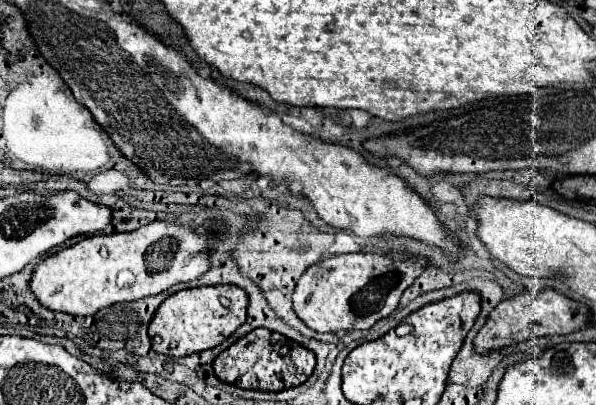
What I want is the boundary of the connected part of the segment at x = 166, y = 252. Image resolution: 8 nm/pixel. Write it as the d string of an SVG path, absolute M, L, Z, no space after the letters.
M154 220L132 232L96 234L40 262L32 274L30 288L40 304L50 310L74 316L96 314L116 302L160 294L174 284L204 276L210 270L212 244L226 236L226 224L220 220L206 220L202 224Z

